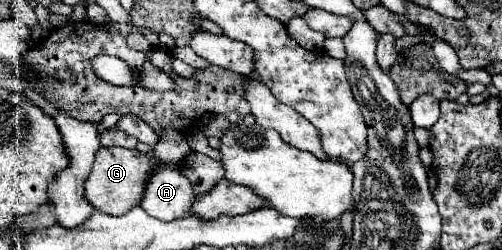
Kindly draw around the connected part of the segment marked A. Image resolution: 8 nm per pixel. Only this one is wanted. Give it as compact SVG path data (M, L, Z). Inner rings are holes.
M159 166L149 174L139 206L149 216L167 222L189 214L189 202L193 198L193 186L179 170Z

